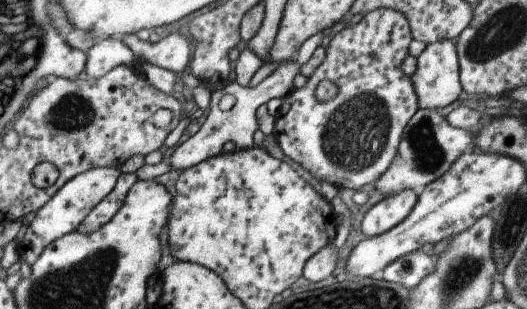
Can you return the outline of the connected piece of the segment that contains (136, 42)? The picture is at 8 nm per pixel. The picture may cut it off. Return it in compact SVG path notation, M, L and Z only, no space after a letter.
M173 33L155 43L139 40L135 34L125 34L120 38L134 54L136 66L151 64L157 68L165 68L171 72L187 71L192 43L188 38L182 38Z

